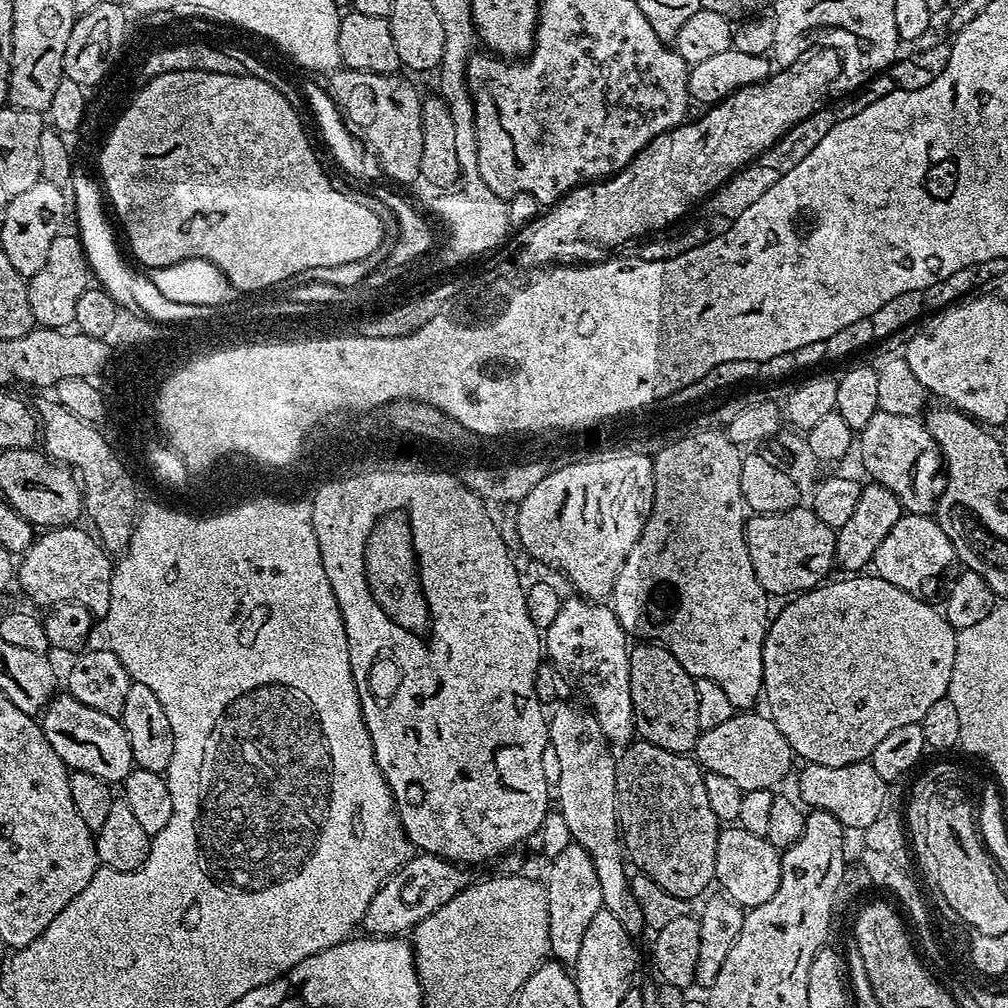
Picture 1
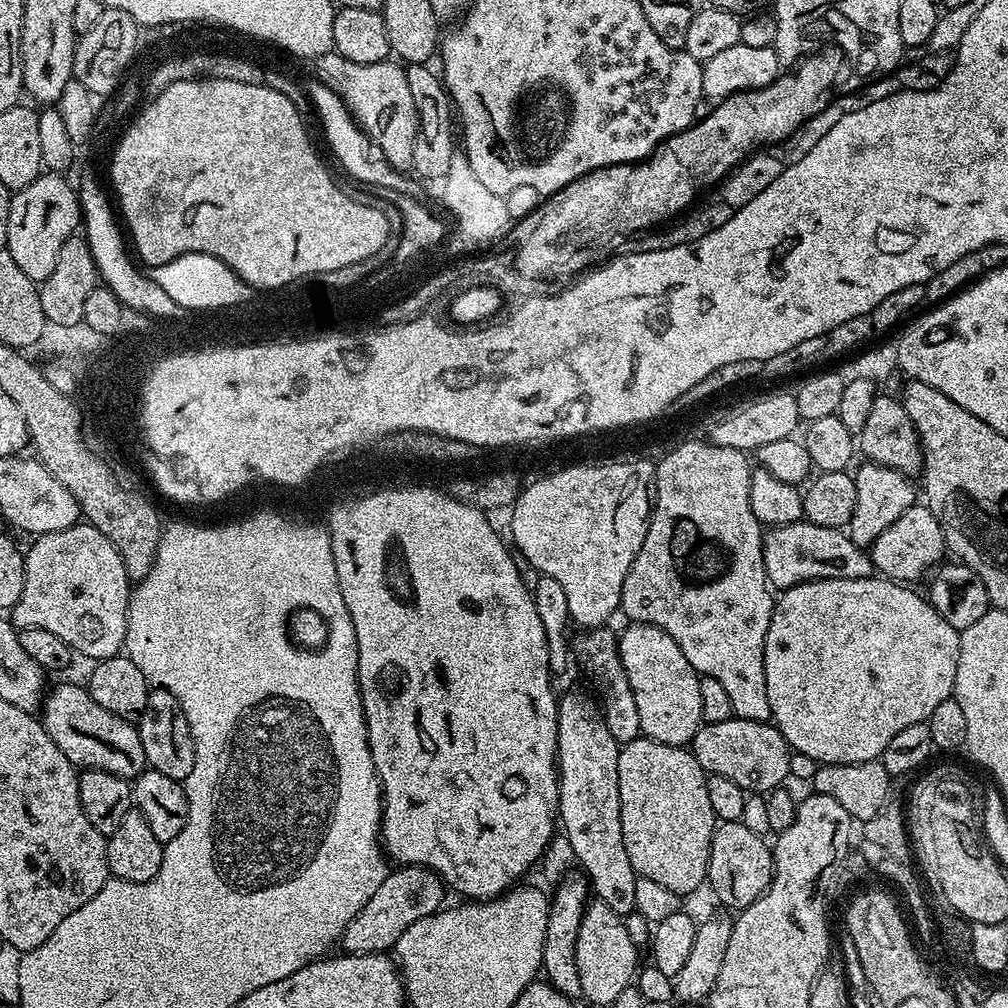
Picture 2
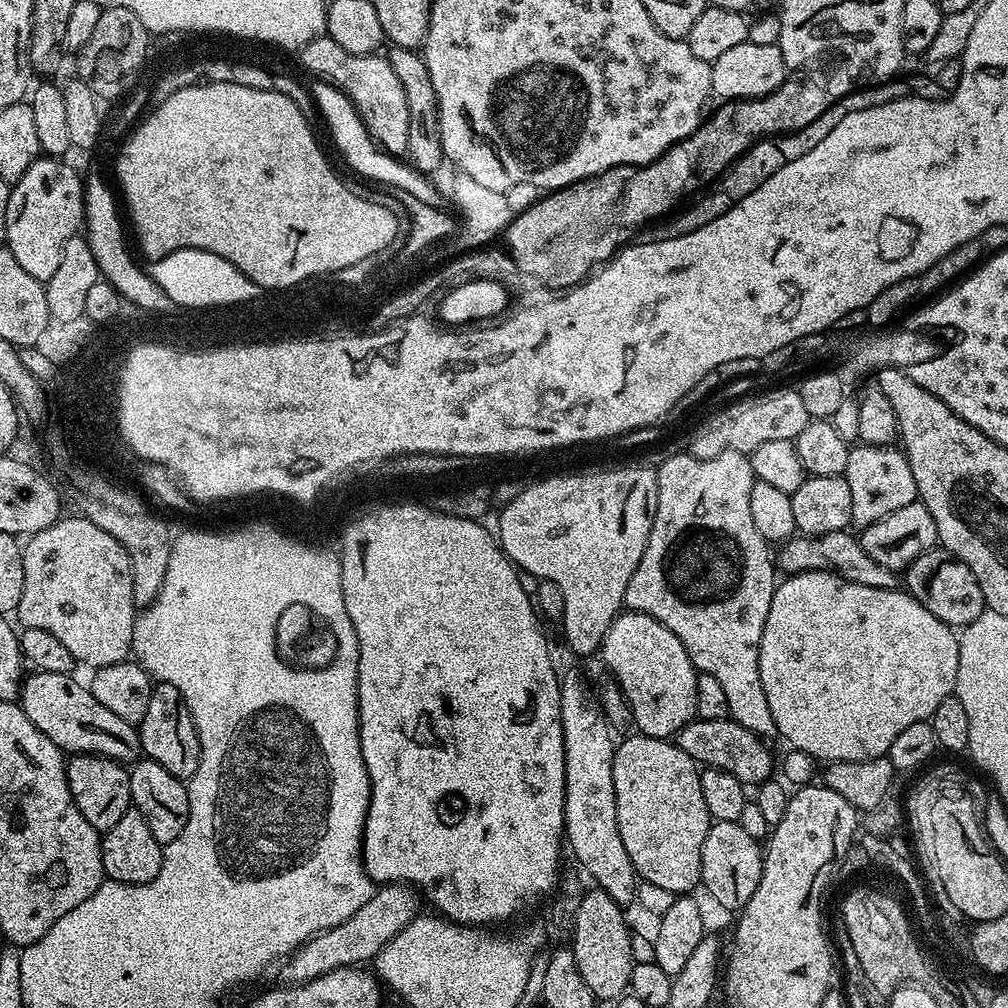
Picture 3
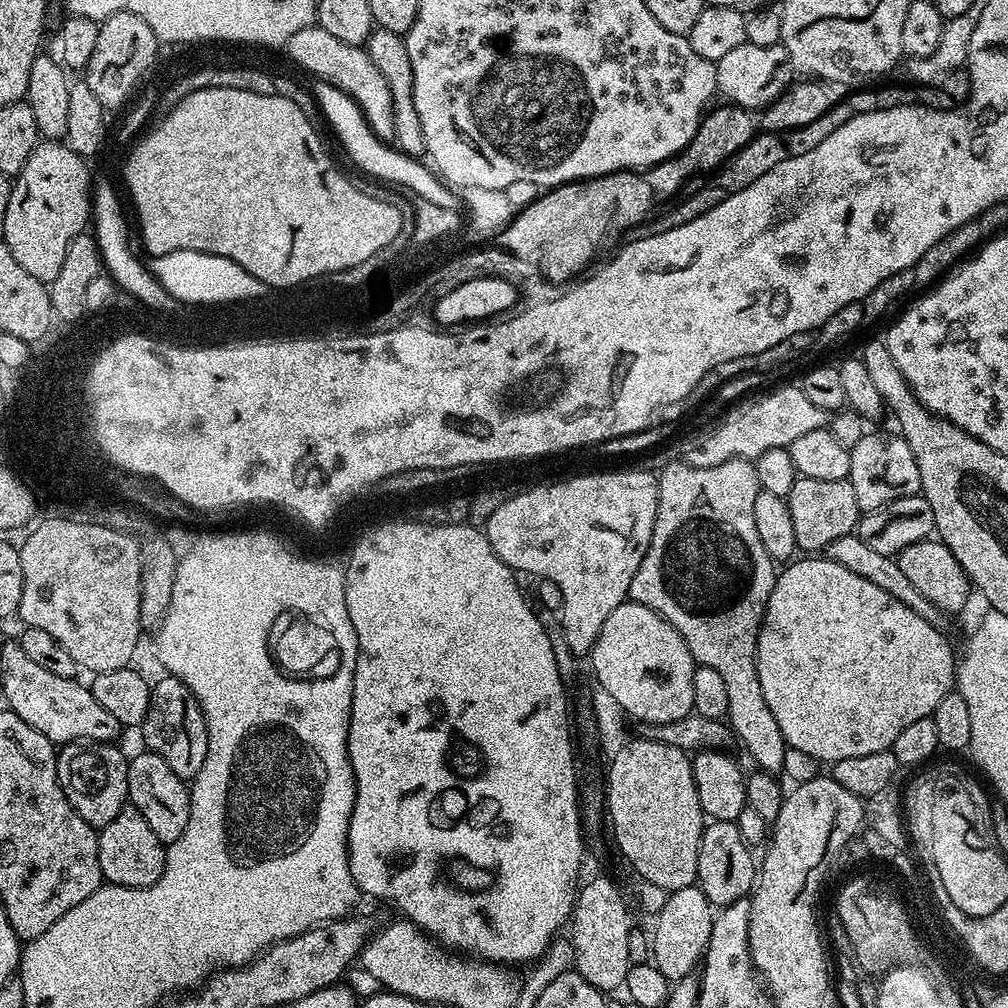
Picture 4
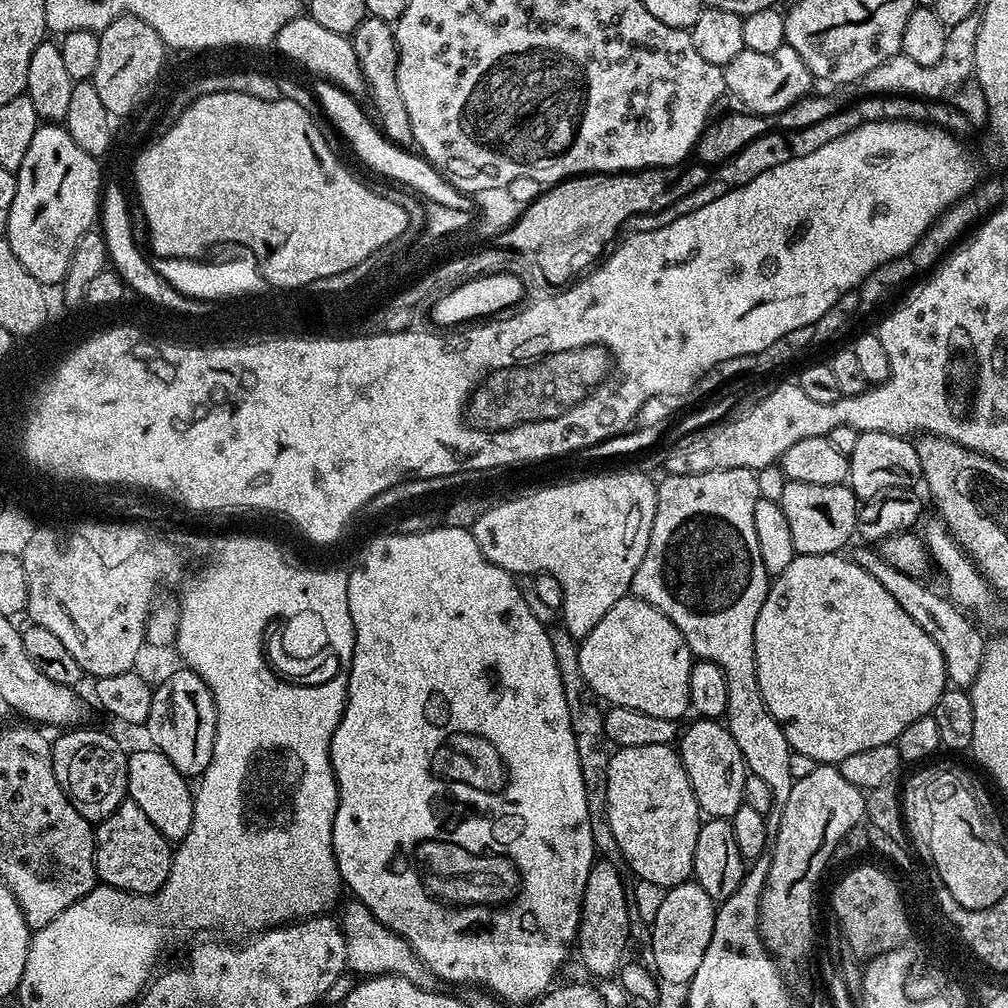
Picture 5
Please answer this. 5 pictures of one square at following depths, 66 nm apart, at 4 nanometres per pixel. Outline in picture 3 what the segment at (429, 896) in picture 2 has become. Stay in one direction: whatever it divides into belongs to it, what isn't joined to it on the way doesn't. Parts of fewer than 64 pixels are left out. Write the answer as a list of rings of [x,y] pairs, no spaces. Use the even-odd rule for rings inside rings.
[[[386,884],[373,891],[366,906],[354,910],[346,922],[330,930],[312,936],[301,948],[297,948],[287,960],[283,961],[284,976],[289,985],[305,984],[307,980],[330,974],[339,968],[364,966],[375,961],[376,955],[390,942],[411,920],[415,920],[421,911],[422,900],[409,885]],[[413,892],[413,893],[412,893]],[[416,894],[416,896],[415,896]],[[420,908],[420,909],[419,909]]]

